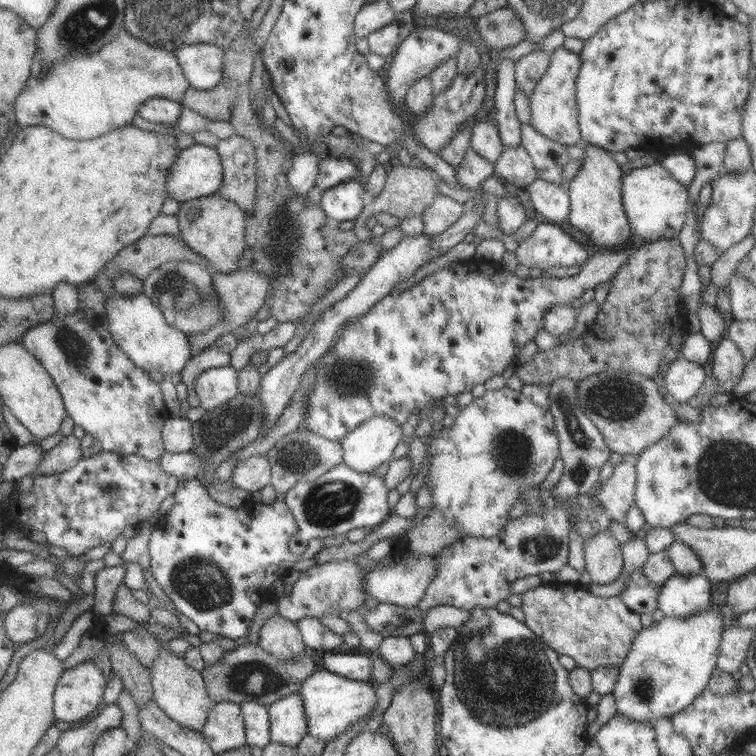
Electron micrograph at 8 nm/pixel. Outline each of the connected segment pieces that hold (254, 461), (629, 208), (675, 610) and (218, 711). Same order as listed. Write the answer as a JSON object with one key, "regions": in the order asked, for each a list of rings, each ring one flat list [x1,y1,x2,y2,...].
{"regions":[[[252,456,244,461,238,461,238,465,232,471,230,481,232,485,252,493,270,484,271,474,267,457]],[[661,163,633,168,622,178,625,213,635,239,640,242,678,237,689,213,689,196,688,187,674,180]],[[674,573,663,582,657,608,666,617,687,617,711,606,712,581,700,573]],[[216,702,202,733,216,754,246,745,242,705]]]}

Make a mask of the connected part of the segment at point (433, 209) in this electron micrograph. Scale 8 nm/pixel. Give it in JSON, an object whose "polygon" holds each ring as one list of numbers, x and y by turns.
{"polygon":[[438,193,422,214,424,233,429,235,442,234,462,216,467,205,461,205,451,197]]}

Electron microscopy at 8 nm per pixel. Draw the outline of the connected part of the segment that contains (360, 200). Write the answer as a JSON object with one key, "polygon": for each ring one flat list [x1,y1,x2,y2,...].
{"polygon":[[356,179,324,191,319,205,326,213,328,220,335,224,356,219,364,210,366,201,366,190,360,180]]}

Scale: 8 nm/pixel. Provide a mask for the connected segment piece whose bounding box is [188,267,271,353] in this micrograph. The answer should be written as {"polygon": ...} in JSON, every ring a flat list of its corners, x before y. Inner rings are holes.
{"polygon":[[246,267,242,270,236,269,230,274,216,272,213,275,213,283,225,308,225,318,206,332,188,334,191,347,196,353,214,345,215,340,220,336,228,332,236,333,240,326,250,322,258,314,258,310,262,308,271,287,266,275,263,275,256,267]]}

